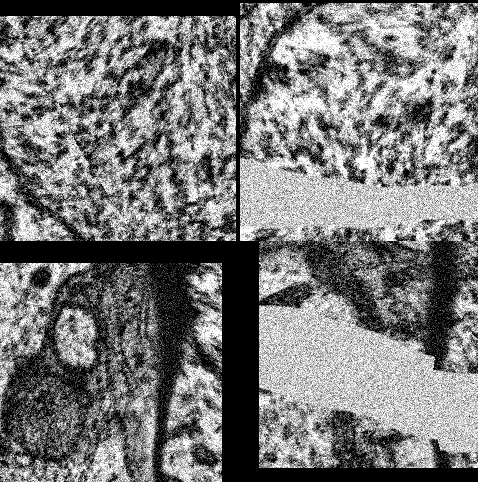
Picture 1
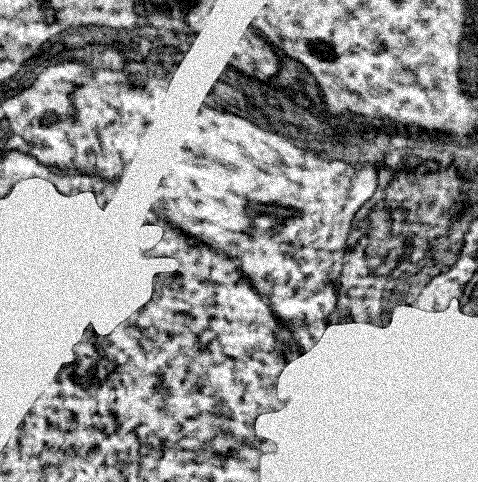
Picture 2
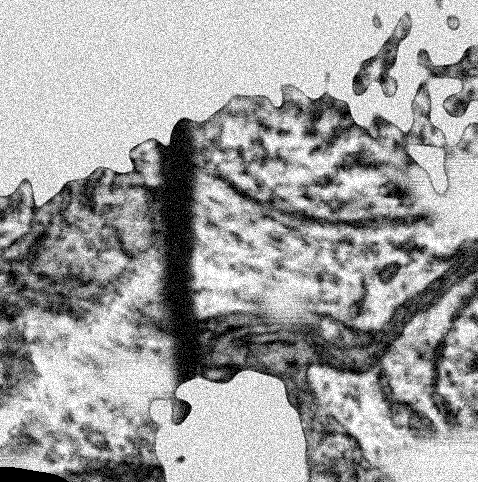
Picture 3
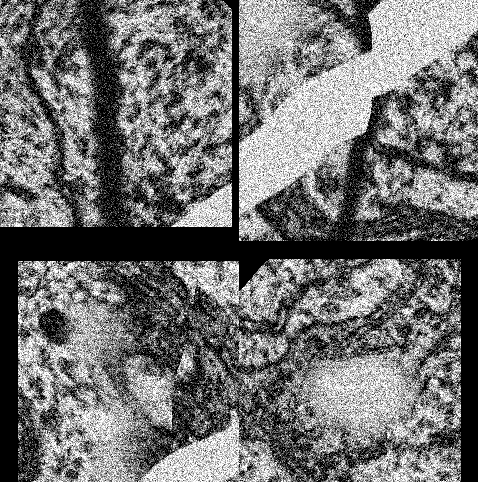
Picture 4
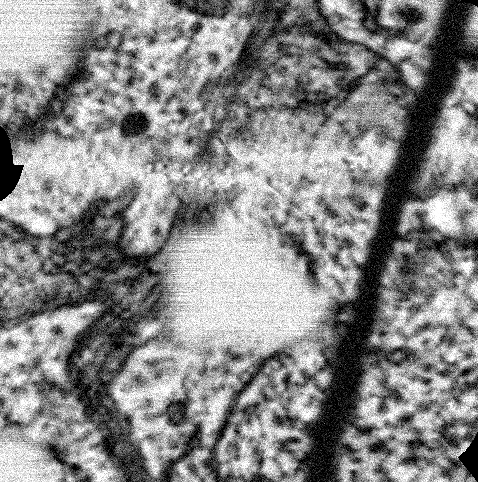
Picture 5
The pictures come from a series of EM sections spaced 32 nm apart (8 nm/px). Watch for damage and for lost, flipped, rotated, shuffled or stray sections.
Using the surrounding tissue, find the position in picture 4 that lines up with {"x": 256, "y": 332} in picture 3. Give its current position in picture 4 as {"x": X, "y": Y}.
{"x": 218, "y": 336}

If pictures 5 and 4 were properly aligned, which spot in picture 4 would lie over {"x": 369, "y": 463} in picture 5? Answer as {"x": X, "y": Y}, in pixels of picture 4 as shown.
{"x": 191, "y": 107}

